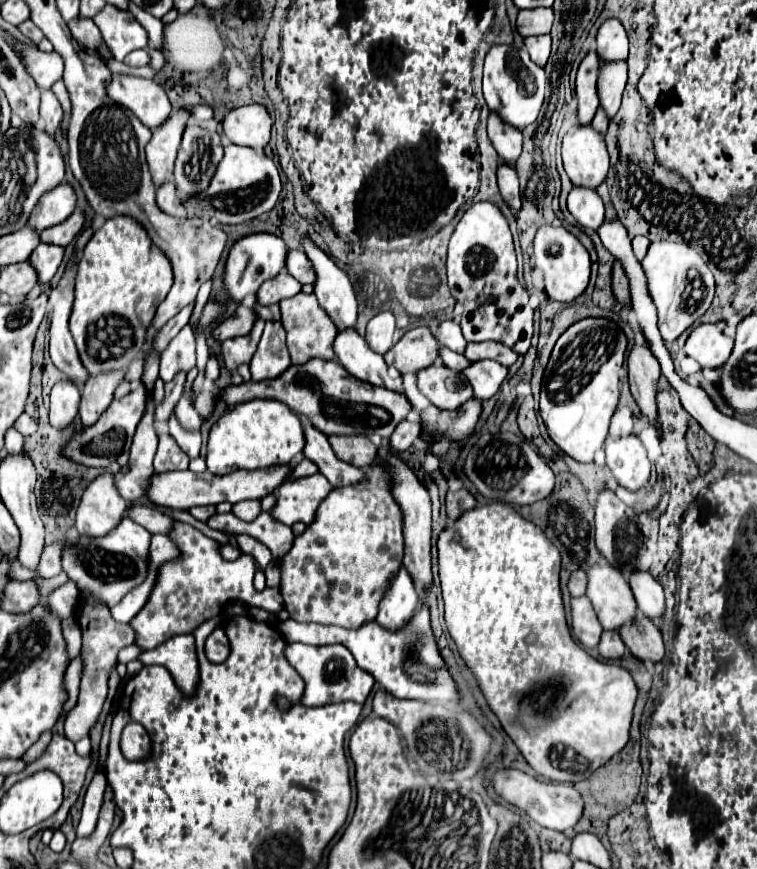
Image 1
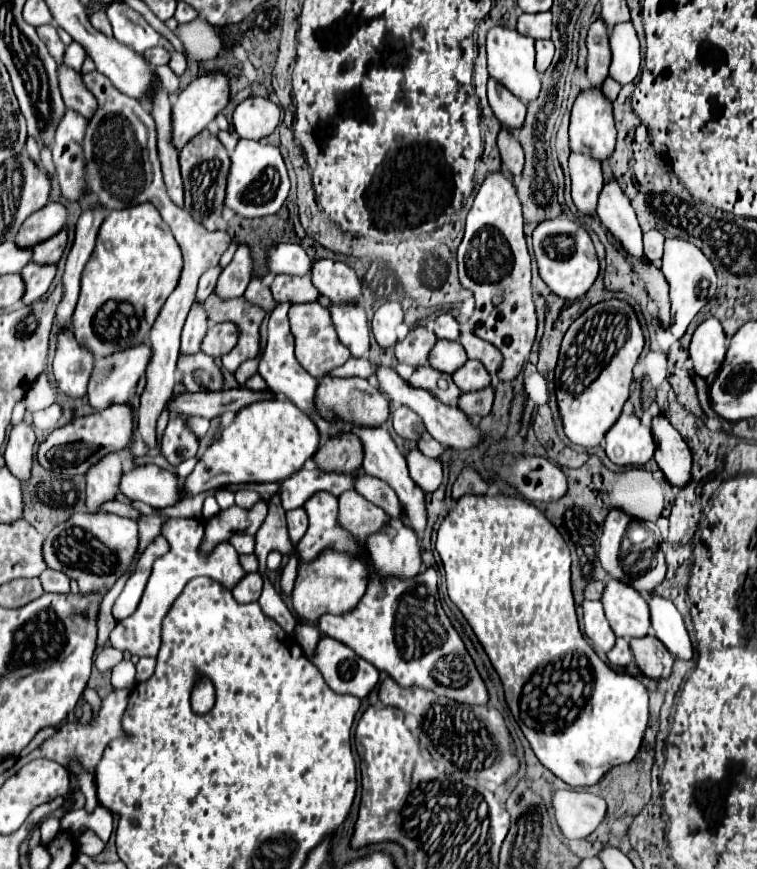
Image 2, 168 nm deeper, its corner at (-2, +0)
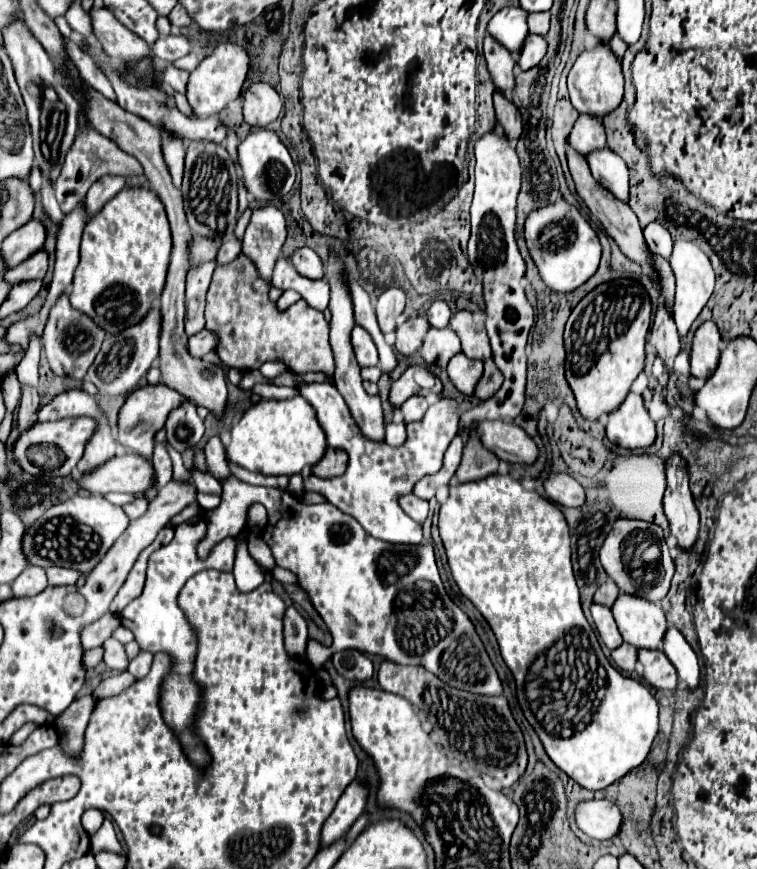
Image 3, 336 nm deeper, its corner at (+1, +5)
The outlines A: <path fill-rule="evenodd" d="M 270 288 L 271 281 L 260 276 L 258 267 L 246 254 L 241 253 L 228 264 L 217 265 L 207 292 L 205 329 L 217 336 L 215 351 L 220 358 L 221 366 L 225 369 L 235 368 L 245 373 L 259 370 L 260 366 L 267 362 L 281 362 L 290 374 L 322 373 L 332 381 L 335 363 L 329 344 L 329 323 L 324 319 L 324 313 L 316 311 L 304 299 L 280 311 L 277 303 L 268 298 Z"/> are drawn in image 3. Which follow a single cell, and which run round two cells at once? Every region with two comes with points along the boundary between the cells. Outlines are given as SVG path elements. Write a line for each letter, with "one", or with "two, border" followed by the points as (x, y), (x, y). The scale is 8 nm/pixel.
A: one

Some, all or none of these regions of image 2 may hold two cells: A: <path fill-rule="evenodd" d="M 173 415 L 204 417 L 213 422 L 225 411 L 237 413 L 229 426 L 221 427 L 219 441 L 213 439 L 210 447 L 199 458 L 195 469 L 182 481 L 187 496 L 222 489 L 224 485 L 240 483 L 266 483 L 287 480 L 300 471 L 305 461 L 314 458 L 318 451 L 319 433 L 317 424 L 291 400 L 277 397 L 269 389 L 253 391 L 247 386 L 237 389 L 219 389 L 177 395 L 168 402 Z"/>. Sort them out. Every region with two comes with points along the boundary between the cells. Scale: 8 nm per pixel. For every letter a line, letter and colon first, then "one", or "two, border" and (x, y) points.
A: two, border (276, 397), (252, 402), (236, 412)

